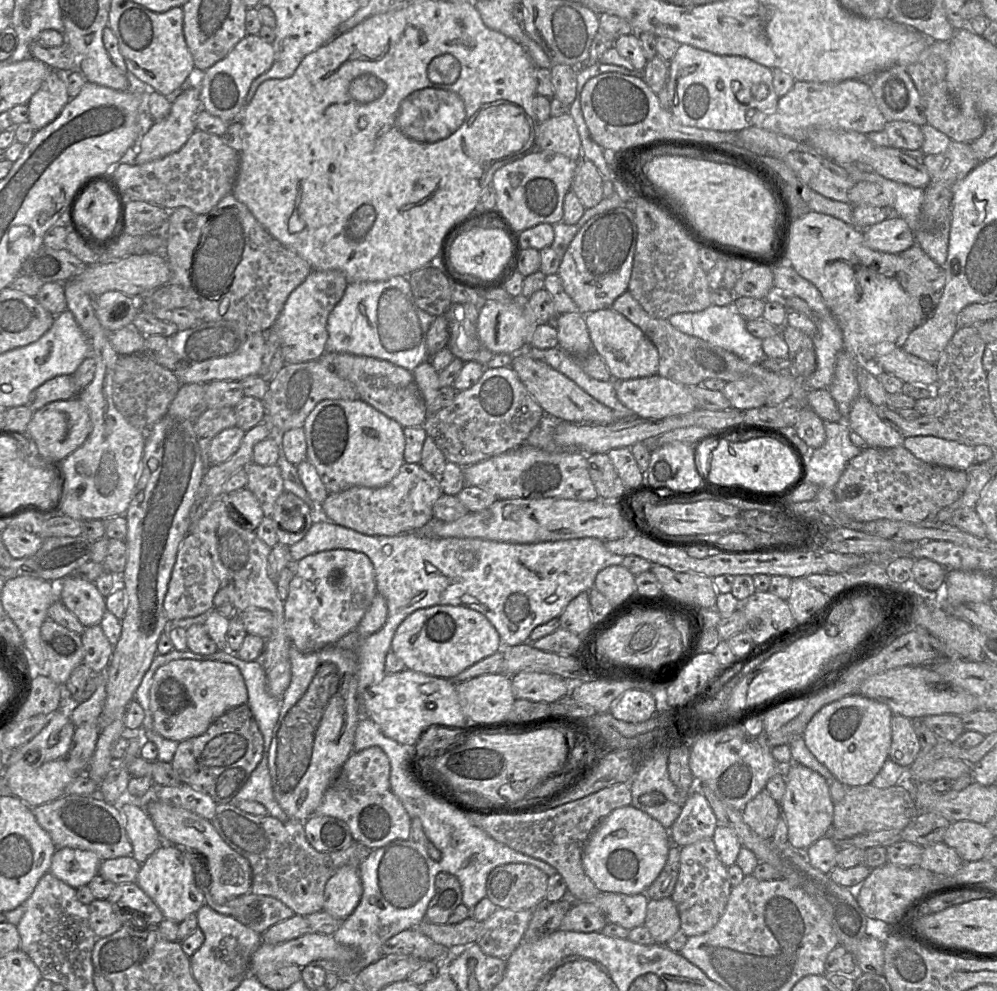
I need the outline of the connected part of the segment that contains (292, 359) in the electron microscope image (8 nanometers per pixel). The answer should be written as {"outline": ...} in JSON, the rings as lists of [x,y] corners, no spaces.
{"outline":[[[312,270],[289,295],[285,305],[269,330],[278,337],[286,364],[318,360],[326,351],[327,320],[347,287],[345,275],[338,270]]]}

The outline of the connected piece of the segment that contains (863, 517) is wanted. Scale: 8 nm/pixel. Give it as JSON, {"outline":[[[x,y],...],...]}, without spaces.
{"outline":[[[903,446],[893,448],[869,447],[847,464],[839,481],[834,486],[834,497],[837,506],[859,522],[890,519],[918,523],[923,520],[935,520],[937,512],[956,501],[964,492],[967,484],[966,471],[925,463]]]}

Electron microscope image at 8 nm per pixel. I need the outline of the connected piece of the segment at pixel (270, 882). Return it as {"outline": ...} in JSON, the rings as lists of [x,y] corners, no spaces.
{"outline":[[[229,803],[217,804],[210,821],[221,838],[249,861],[251,893],[277,898],[301,916],[323,910],[327,881],[343,866],[359,867],[374,850],[353,841],[339,851],[318,852],[306,838],[304,822],[291,819],[282,822],[270,815],[252,815]]]}

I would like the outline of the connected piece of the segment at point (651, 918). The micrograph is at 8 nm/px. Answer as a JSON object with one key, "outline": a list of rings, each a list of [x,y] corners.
{"outline":[[[671,897],[649,899],[644,926],[660,945],[665,945],[681,930],[679,913]]]}

